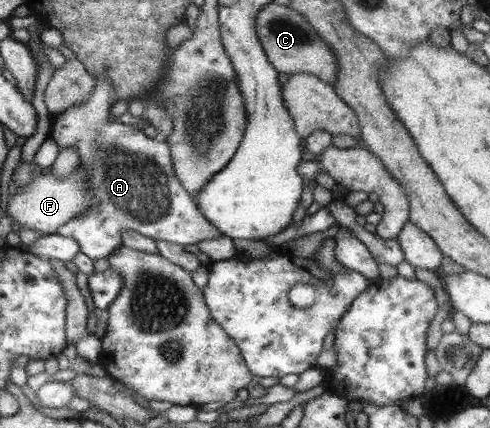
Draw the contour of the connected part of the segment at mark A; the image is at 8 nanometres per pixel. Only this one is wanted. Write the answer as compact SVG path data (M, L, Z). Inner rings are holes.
M100 76L95 79L90 97L80 100L78 104L56 114L54 122L48 131L48 138L54 140L59 148L72 147L78 154L79 165L84 169L84 183L90 187L94 208L84 210L82 214L70 218L66 224L58 228L57 234L74 238L80 246L80 252L92 260L104 259L114 249L121 245L122 231L134 231L151 240L166 241L179 246L195 244L206 239L218 238L220 234L210 224L197 204L190 197L188 191L178 181L173 169L173 158L169 153L169 146L161 138L148 138L140 129L132 124L117 123L110 114L110 107L115 102L112 84Z

